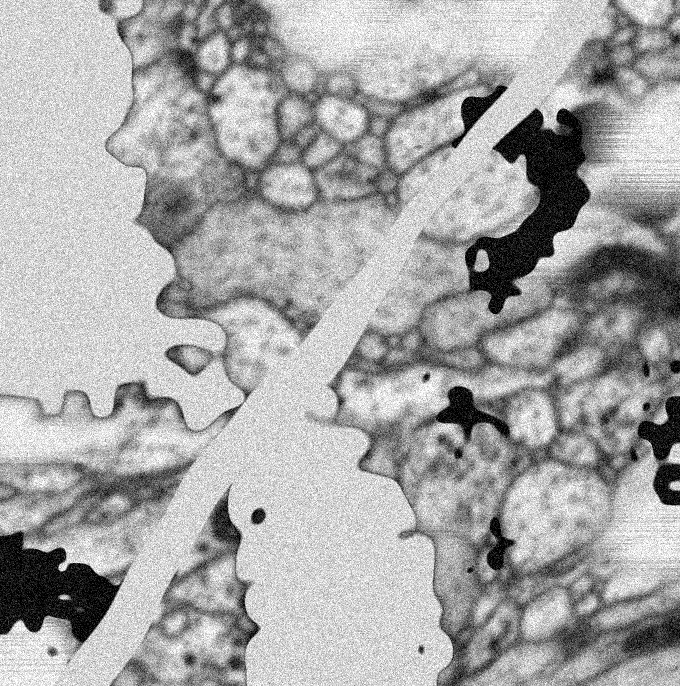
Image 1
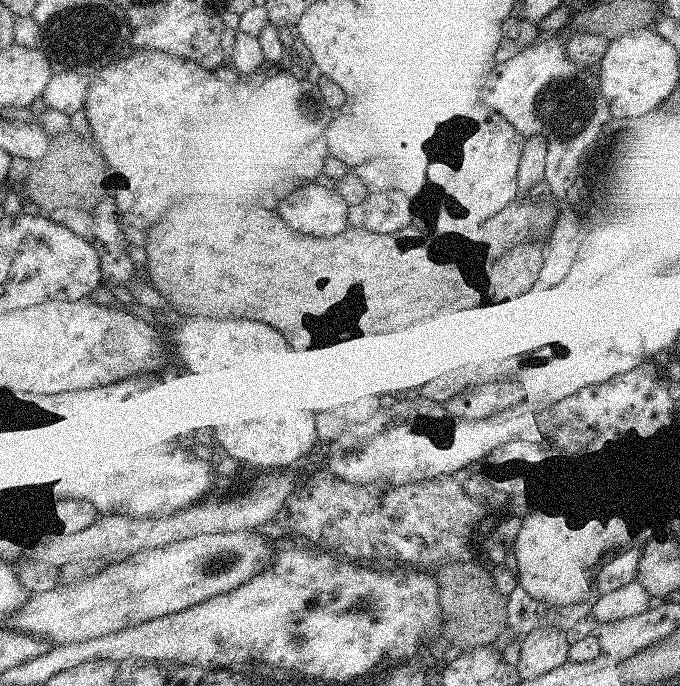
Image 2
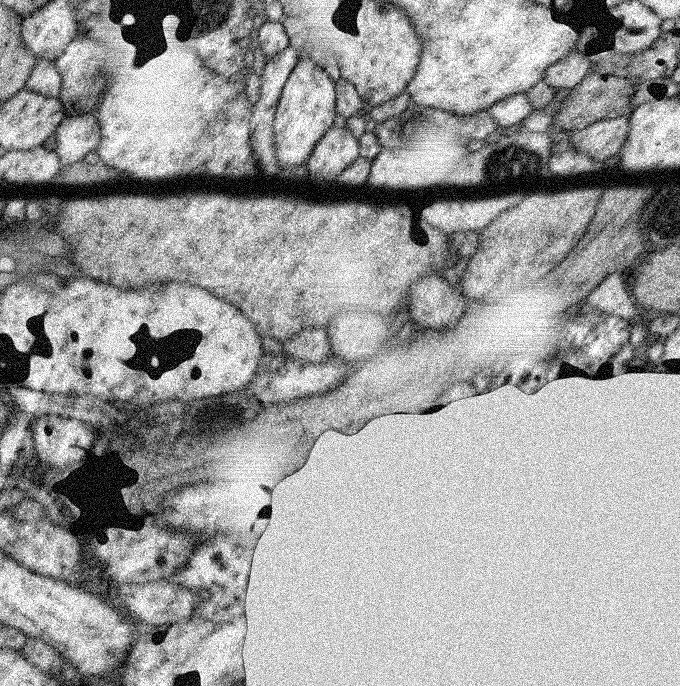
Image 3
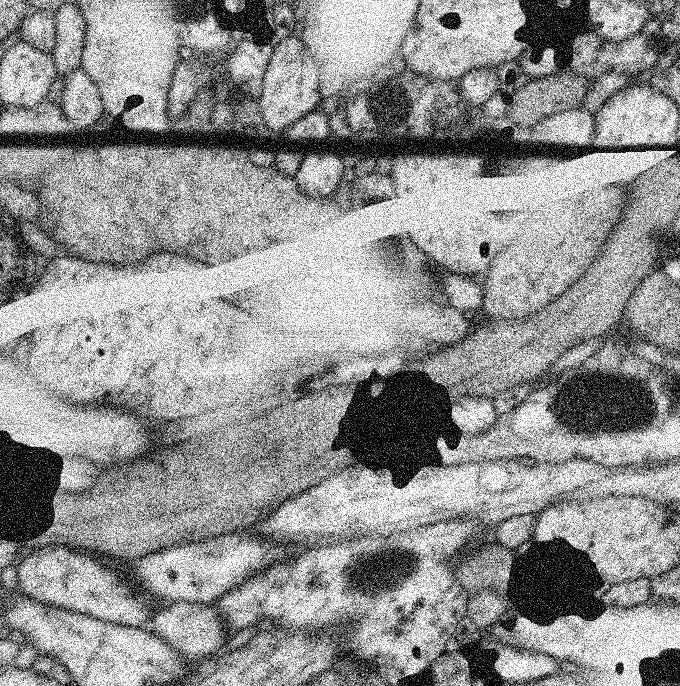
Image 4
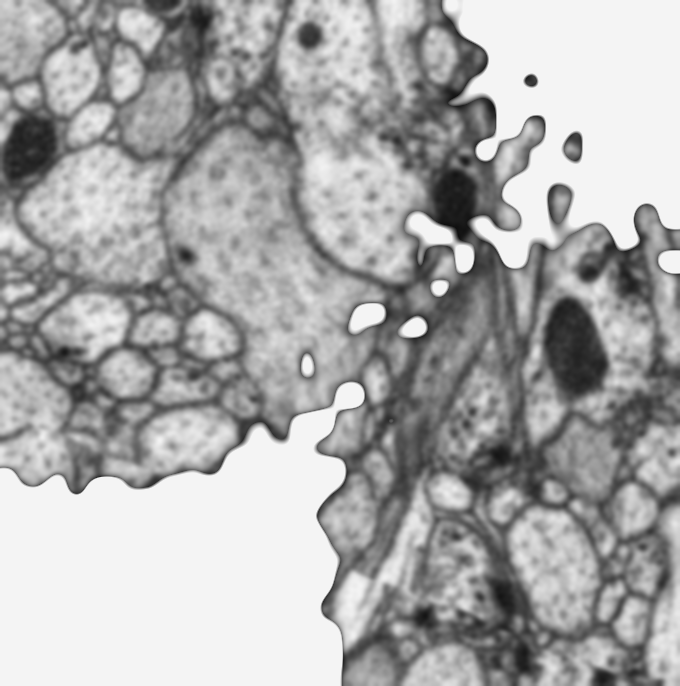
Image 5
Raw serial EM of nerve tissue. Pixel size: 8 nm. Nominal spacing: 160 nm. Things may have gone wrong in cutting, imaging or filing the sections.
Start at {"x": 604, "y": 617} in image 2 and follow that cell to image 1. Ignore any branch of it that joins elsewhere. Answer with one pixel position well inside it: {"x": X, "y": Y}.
{"x": 629, "y": 584}

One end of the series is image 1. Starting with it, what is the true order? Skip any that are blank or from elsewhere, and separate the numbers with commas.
1, 2, 5, 3, 4

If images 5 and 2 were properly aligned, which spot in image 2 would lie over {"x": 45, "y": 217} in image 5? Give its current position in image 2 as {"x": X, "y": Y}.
{"x": 151, "y": 60}

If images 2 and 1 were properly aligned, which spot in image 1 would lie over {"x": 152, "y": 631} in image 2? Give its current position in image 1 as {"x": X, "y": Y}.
{"x": 193, "y": 587}

